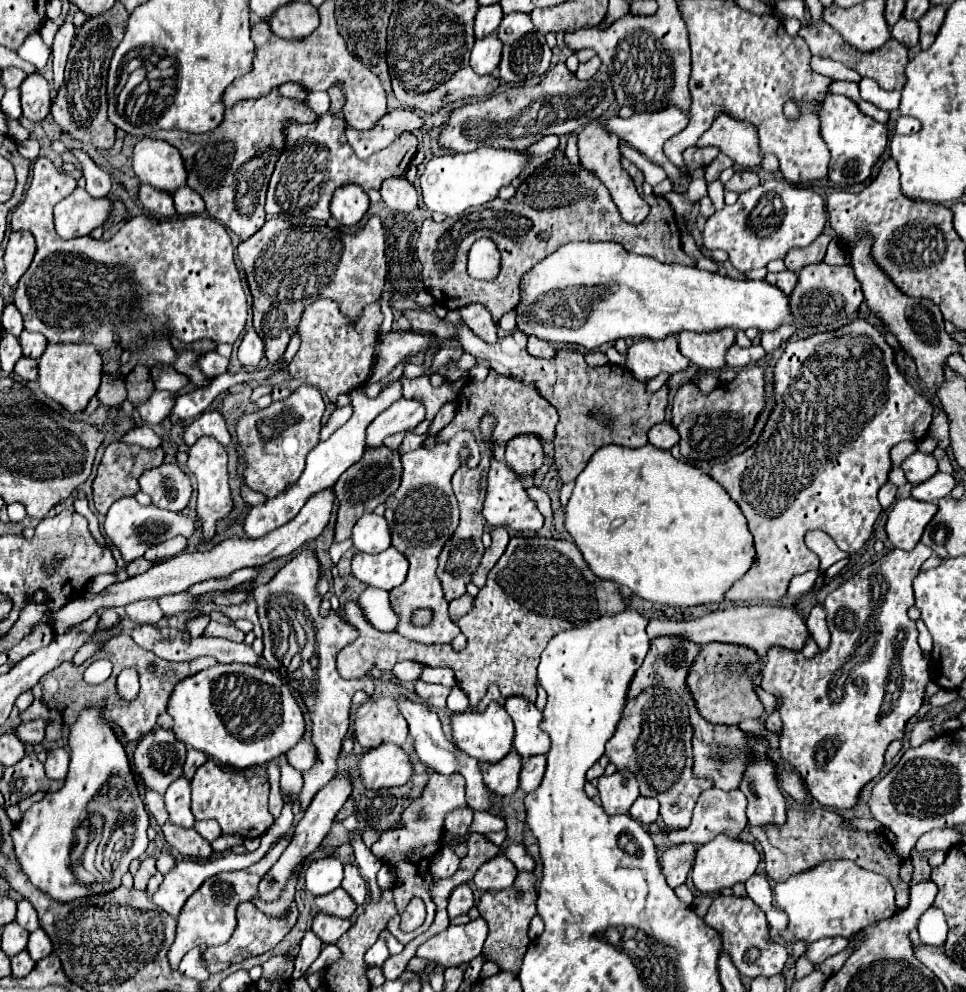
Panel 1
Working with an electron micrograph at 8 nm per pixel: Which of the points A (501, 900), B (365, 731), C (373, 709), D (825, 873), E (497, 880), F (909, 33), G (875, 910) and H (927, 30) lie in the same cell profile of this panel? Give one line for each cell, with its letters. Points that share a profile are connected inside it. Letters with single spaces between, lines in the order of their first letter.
A
B C
D G
E
F
H

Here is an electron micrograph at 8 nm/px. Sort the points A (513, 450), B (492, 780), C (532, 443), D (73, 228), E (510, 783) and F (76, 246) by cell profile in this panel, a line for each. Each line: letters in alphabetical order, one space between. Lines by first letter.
A C
B E
D
F

